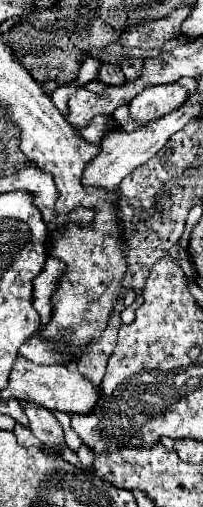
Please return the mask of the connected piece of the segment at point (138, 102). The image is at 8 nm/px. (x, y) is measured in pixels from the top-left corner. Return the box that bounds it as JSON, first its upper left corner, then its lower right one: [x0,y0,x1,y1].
[131,83,187,121]

